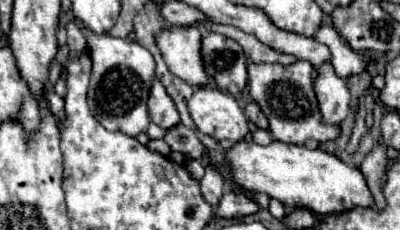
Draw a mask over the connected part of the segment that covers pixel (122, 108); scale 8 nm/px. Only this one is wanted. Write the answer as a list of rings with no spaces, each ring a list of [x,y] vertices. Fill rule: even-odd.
[[[80,20],[73,21],[88,40],[88,48],[92,56],[88,106],[94,118],[106,130],[118,130],[128,136],[138,136],[140,132],[146,132],[150,122],[146,102],[150,96],[152,82],[156,78],[154,74],[156,66],[154,66],[152,54],[136,42],[126,42],[122,38],[112,38],[112,36],[98,36],[87,30]]]

